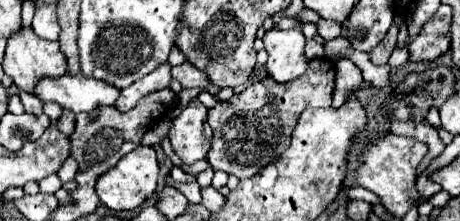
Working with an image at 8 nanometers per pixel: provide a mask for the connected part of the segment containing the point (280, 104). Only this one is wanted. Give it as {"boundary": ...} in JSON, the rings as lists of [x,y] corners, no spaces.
{"boundary":[[[315,58],[309,62],[305,74],[301,78],[295,78],[293,82],[277,84],[271,78],[263,78],[251,84],[247,90],[233,94],[229,100],[215,104],[213,108],[209,108],[207,114],[207,122],[213,130],[207,162],[213,166],[213,170],[223,170],[237,176],[239,180],[255,176],[257,170],[265,168],[287,150],[291,142],[291,132],[297,126],[297,120],[305,108],[331,106],[333,84],[333,64],[327,58]]]}

